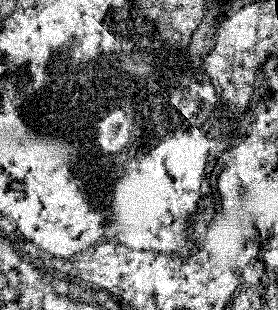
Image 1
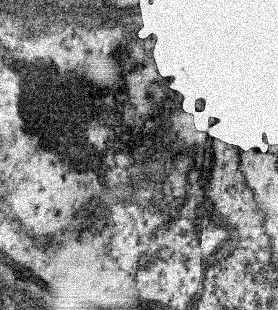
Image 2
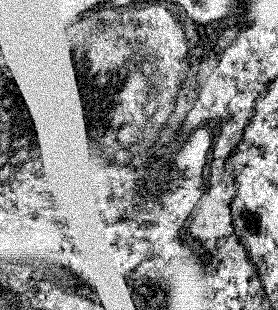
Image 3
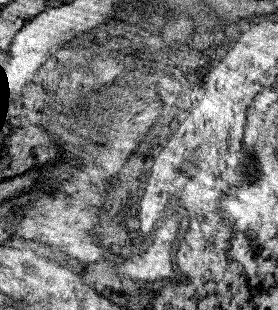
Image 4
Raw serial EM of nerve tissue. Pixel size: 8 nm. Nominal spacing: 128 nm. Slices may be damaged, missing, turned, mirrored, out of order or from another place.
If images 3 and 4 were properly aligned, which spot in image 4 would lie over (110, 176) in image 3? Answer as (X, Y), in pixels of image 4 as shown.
(120, 195)

